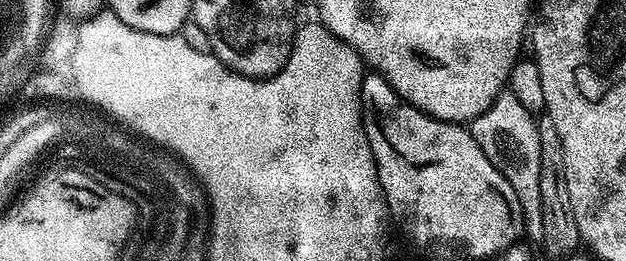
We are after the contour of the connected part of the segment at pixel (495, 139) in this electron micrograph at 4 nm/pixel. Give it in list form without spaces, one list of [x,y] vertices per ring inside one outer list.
[[[505,89],[469,124],[473,141],[481,145],[481,153],[493,161],[496,169],[503,174],[505,181],[513,185],[517,201],[521,201],[523,233],[529,240],[542,241],[545,237],[545,213],[541,209],[541,137],[537,137],[537,119],[509,89]]]

